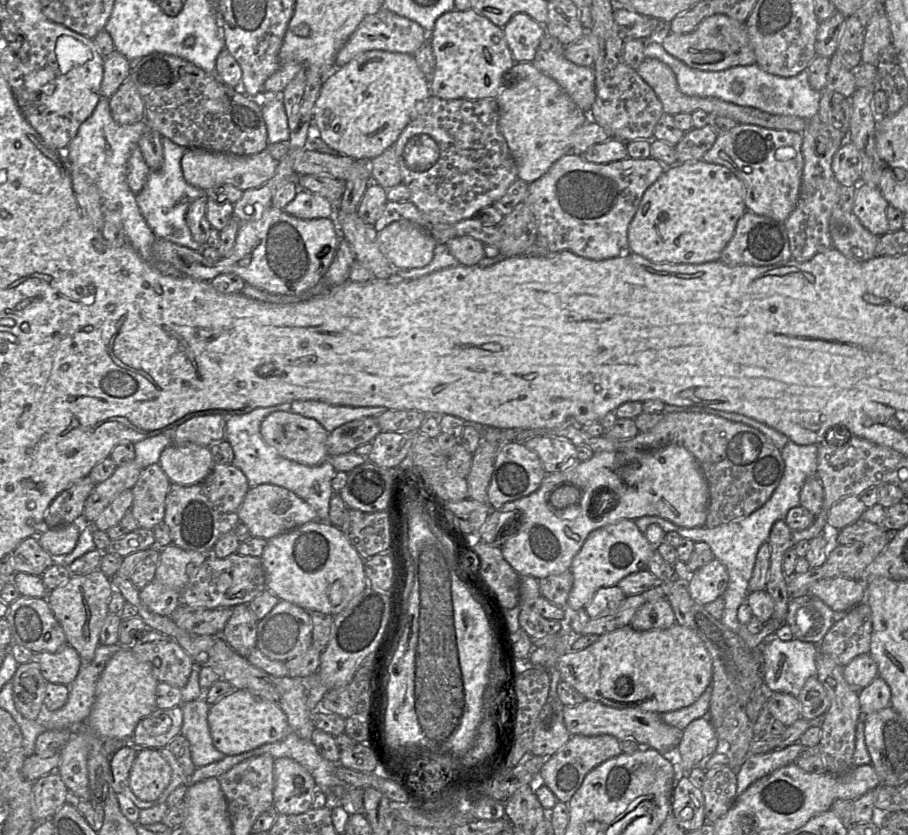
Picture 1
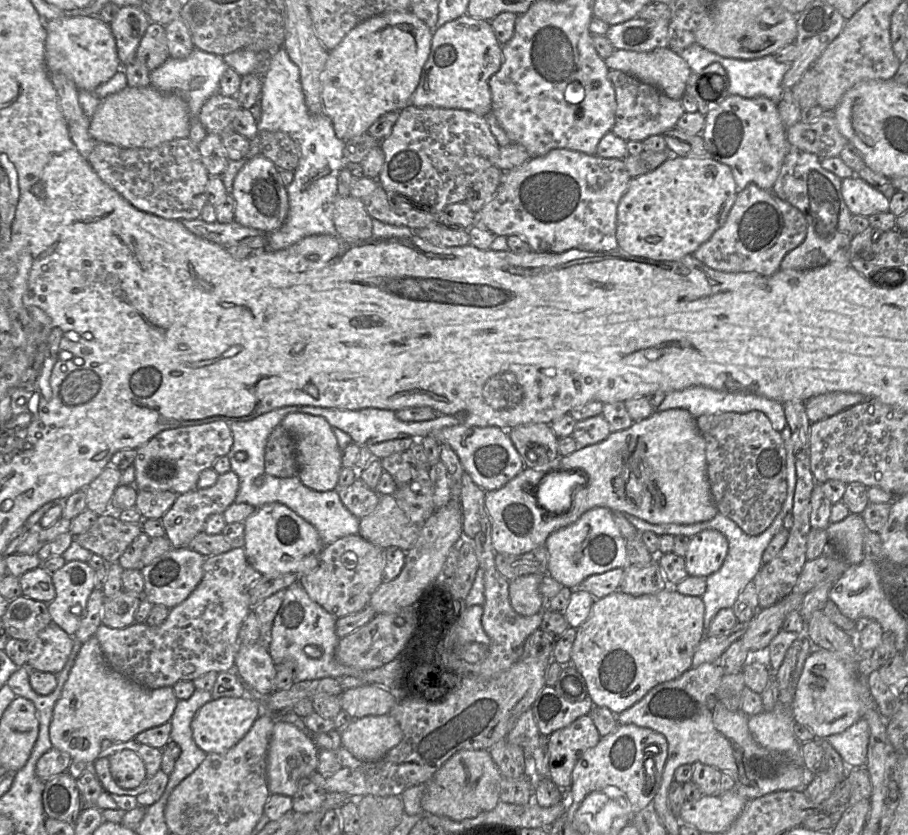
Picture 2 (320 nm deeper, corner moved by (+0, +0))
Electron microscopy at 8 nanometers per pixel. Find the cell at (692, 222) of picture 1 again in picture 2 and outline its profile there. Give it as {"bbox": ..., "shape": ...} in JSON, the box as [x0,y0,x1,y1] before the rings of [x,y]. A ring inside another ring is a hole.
{"bbox":[616,155,738,261],"shape":[[[671,155],[655,170],[635,177],[619,201],[616,239],[618,249],[634,257],[654,261],[677,261],[693,254],[726,221],[738,190],[729,166],[711,157]]]}

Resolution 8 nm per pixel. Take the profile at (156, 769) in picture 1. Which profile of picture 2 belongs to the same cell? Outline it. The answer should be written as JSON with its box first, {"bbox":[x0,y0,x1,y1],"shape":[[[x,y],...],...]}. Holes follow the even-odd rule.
{"bbox":[108,749,145,789],"shape":[[[125,749],[112,754],[108,759],[111,776],[119,787],[134,789],[144,780],[145,765],[136,752]]]}

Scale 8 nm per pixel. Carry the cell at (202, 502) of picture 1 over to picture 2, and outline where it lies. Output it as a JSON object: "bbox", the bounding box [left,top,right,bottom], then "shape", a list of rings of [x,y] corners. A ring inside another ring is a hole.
{"bbox":[161,471,239,548],"shape":[[[228,471],[218,476],[216,483],[208,488],[195,489],[179,494],[172,507],[161,518],[165,528],[165,536],[172,543],[172,548],[187,548],[195,536],[204,531],[207,518],[213,514],[223,514],[231,506],[239,490],[239,478],[233,471]]]}

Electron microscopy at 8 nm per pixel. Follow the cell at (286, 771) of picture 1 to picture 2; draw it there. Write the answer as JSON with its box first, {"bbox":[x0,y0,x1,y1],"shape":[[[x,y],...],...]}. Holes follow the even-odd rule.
{"bbox":[267,720,319,797],"shape":[[[276,720],[271,736],[268,757],[267,777],[271,794],[281,794],[289,797],[294,795],[306,783],[318,765],[319,748],[313,738],[291,723]]]}

